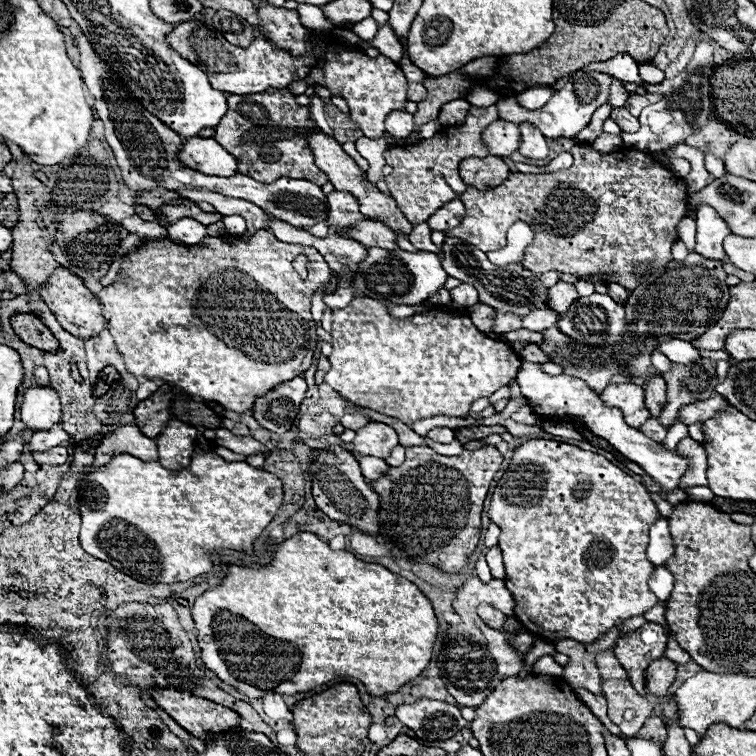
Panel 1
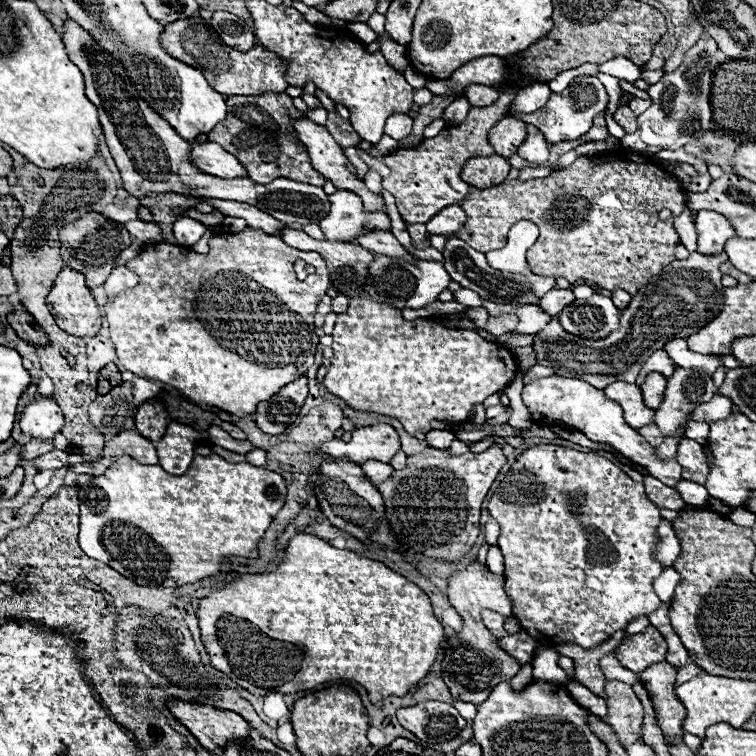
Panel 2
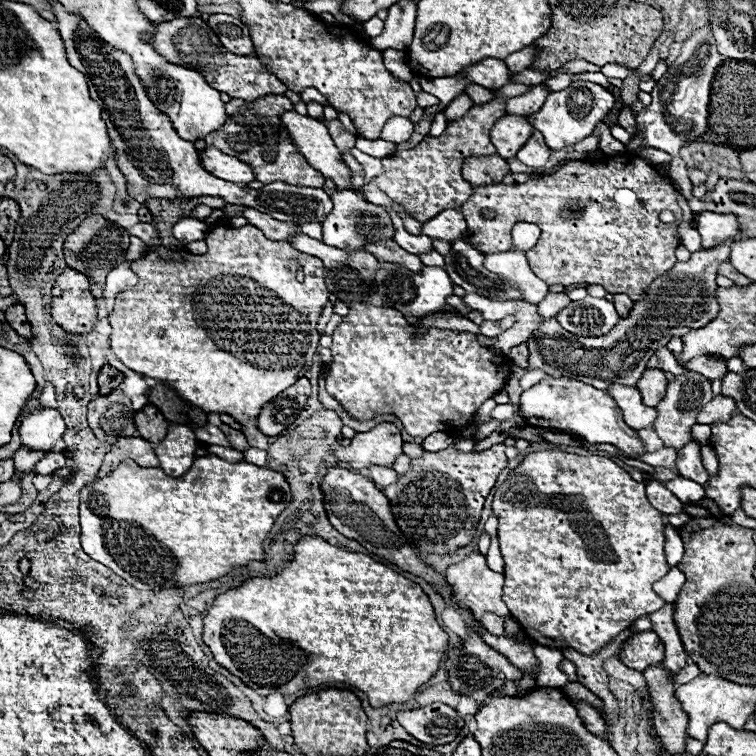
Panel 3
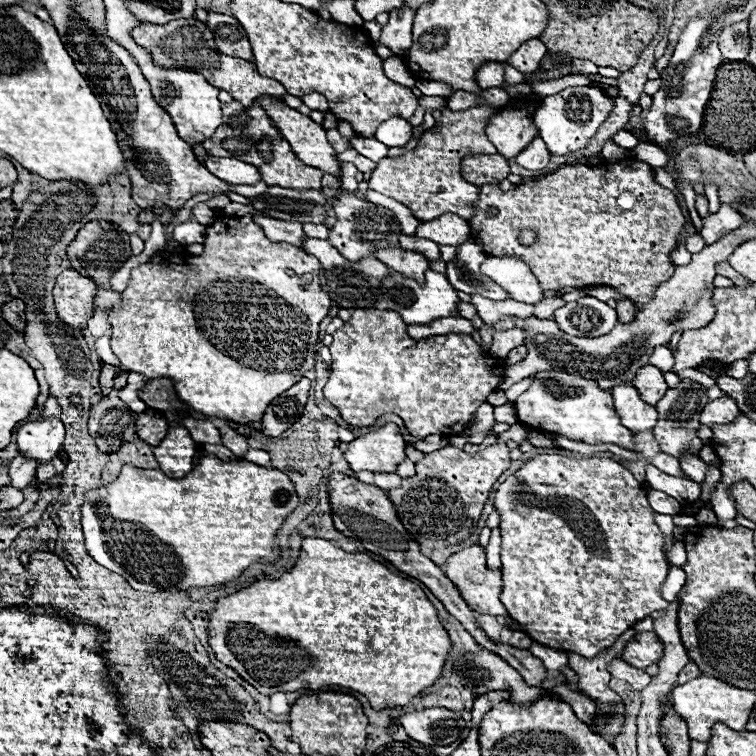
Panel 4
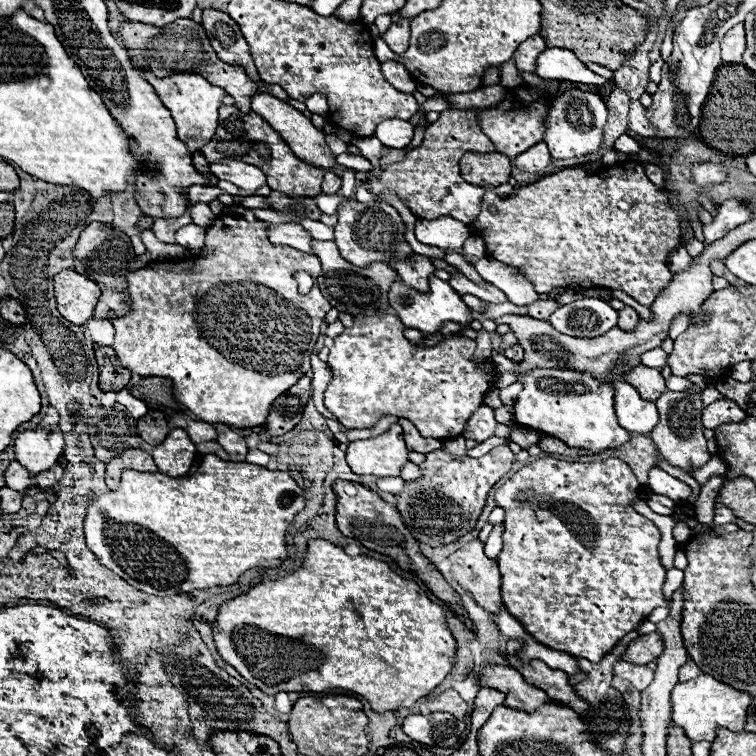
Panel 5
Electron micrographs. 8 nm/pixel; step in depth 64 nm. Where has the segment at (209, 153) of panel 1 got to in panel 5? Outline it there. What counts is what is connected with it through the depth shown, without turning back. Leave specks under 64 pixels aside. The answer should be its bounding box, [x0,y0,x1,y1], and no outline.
[208,158,266,196]

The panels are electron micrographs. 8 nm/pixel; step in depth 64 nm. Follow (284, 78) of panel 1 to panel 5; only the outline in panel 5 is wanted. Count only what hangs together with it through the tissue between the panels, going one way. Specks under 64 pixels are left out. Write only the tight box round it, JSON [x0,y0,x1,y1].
[120,18,288,112]

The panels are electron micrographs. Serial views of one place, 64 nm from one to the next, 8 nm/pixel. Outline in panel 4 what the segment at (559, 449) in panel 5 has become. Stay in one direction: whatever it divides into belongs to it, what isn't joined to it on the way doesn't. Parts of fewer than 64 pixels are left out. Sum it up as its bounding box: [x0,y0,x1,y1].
[528,430,556,448]

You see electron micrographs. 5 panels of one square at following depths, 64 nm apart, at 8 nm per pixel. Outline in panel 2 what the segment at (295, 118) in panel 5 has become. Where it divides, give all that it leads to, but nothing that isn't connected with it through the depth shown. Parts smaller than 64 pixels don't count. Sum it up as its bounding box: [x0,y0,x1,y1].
[294,118,386,212]

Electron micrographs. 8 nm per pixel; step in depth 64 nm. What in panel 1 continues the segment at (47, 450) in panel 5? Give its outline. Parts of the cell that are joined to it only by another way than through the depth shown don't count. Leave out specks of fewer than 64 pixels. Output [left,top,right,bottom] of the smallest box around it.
[22,386,62,430]

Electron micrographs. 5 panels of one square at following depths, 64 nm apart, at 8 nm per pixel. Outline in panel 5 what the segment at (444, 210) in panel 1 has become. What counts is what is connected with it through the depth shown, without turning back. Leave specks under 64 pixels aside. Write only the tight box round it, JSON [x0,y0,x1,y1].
[414,216,470,250]

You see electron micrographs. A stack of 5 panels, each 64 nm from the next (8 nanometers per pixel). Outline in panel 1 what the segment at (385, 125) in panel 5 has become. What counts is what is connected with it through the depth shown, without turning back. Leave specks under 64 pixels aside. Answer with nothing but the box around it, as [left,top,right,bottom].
[386,110,414,138]

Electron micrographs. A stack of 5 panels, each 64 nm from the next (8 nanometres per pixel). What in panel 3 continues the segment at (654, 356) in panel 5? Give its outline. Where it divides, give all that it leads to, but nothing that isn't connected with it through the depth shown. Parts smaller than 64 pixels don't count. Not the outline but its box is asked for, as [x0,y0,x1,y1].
[656,346,688,375]

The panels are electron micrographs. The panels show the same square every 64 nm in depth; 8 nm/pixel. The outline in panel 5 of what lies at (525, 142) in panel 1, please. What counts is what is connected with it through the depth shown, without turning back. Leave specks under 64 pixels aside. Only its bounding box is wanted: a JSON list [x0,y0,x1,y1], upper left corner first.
[514,142,552,172]

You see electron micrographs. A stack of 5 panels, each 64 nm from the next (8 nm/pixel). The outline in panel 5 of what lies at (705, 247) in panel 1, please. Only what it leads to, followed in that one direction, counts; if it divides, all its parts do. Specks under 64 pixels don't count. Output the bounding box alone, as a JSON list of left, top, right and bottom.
[704,200,752,244]

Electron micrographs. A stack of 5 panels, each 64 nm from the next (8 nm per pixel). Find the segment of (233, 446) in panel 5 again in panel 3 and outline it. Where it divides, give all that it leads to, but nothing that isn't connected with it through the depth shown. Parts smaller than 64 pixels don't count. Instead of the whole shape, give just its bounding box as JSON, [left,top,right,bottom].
[220,424,248,450]

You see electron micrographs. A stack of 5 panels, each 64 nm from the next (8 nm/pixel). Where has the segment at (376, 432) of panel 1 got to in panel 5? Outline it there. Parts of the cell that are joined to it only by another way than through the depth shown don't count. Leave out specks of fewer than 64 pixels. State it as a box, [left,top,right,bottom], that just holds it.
[346,424,408,476]

